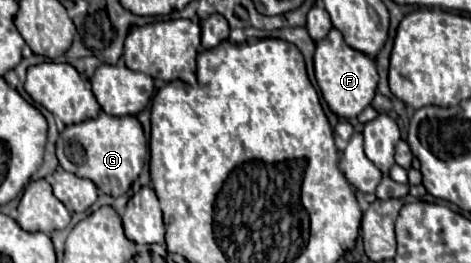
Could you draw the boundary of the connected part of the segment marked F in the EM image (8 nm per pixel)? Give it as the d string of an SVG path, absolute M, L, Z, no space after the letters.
M331 29L325 39L317 43L315 51L315 79L321 89L323 99L327 101L329 109L341 119L357 117L367 105L371 105L375 91L377 91L377 67L375 61L355 49L351 49L337 29Z

